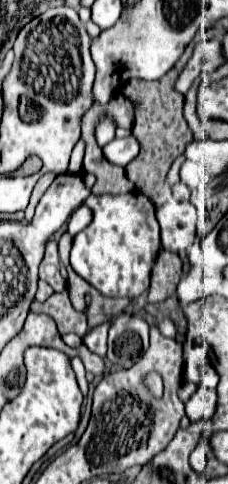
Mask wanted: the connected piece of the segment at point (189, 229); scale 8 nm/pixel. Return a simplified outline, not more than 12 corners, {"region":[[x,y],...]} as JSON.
{"region":[[169,199],[157,205],[163,249],[193,245],[197,207]]}

